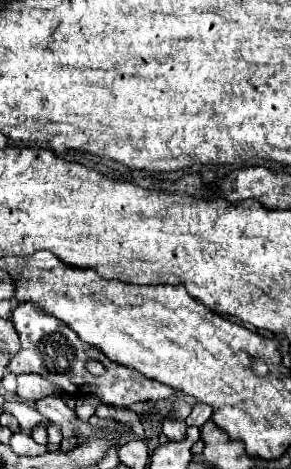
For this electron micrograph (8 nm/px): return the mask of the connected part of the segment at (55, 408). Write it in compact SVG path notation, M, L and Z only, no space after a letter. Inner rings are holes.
M46 397L34 403L34 407L52 423L58 423L62 427L62 434L65 439L73 436L70 425L76 421L76 411L68 407L60 397Z

